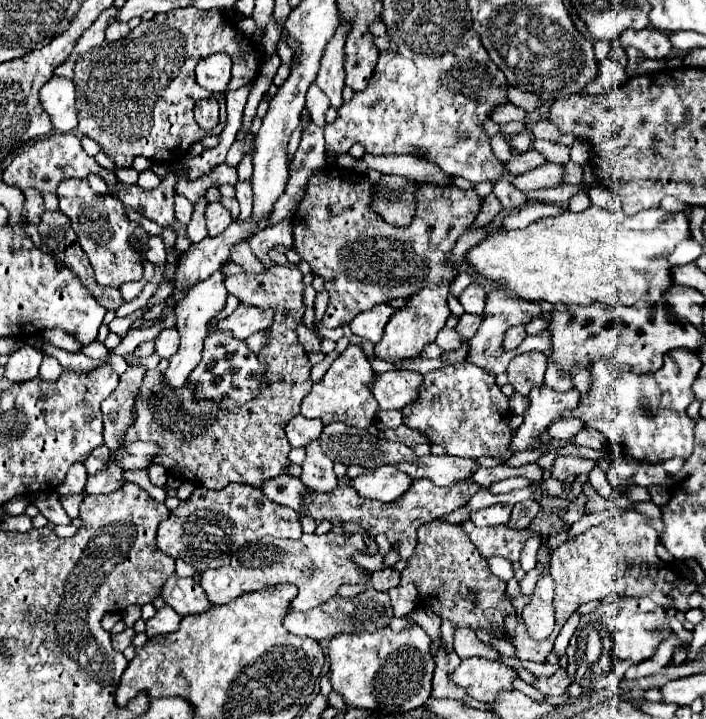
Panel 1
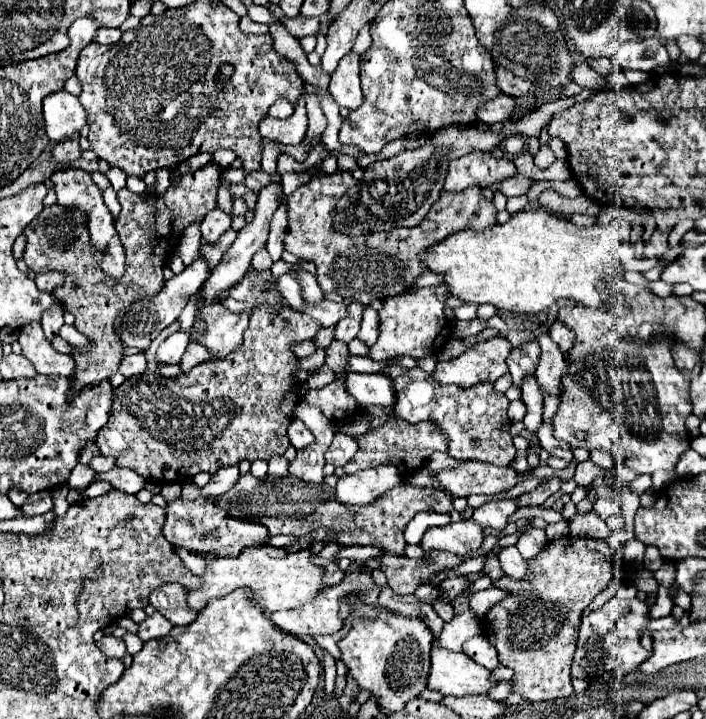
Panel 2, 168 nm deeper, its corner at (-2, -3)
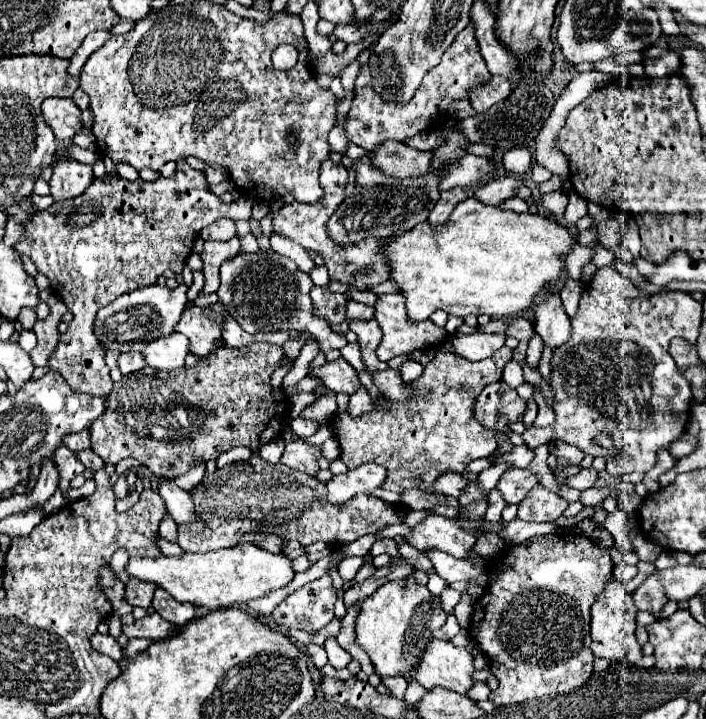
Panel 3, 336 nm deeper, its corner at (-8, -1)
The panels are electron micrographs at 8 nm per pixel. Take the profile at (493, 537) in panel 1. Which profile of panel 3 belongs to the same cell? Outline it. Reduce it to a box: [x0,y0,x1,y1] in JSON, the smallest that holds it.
[404,515,476,557]

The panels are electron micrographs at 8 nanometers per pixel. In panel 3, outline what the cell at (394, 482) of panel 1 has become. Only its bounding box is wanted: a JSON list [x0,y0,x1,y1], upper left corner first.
[326,463,386,505]

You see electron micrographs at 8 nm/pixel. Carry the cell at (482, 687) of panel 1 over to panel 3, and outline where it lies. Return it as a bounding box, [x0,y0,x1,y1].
[410,639,472,693]

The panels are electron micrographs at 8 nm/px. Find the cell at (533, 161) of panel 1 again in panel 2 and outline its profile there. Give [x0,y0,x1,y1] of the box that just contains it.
[444,153,516,193]

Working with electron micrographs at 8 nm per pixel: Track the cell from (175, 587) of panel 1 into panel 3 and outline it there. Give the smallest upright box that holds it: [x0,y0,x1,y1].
[152,589,194,625]

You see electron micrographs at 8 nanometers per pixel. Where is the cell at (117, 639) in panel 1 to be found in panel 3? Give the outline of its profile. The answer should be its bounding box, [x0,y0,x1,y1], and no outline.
[90,633,122,661]

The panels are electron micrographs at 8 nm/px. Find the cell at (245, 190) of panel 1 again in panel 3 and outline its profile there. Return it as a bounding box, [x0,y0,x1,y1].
[202,237,240,295]

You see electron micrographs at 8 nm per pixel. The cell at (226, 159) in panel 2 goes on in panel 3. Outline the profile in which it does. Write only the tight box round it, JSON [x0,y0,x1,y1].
[202,167,228,185]

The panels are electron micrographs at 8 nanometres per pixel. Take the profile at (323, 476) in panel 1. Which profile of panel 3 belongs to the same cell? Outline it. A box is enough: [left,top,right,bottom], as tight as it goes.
[280,441,320,475]

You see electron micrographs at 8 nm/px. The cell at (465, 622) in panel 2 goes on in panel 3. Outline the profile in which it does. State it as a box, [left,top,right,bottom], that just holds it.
[432,615,468,641]

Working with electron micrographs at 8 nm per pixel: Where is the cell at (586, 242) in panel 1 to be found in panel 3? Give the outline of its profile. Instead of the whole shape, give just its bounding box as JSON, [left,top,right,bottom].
[382,197,572,323]

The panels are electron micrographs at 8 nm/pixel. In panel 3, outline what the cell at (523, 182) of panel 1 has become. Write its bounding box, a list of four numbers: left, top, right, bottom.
[474,177,522,205]

